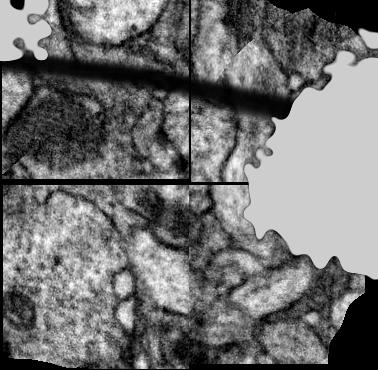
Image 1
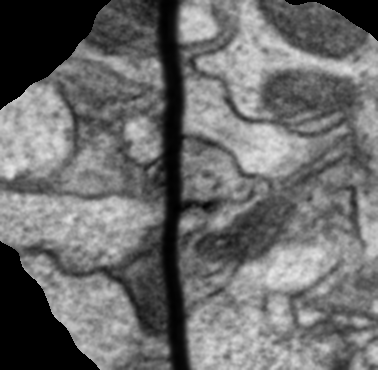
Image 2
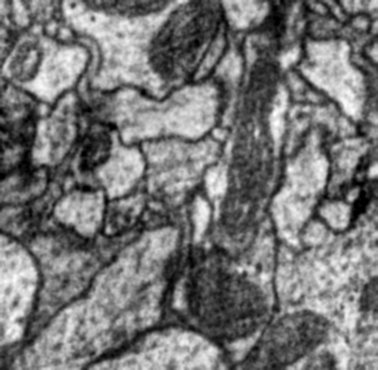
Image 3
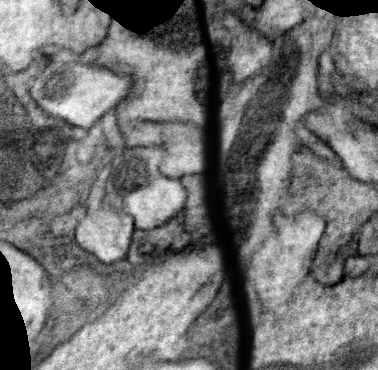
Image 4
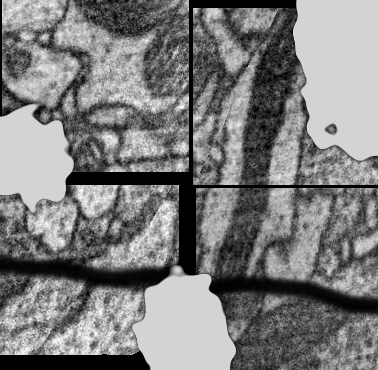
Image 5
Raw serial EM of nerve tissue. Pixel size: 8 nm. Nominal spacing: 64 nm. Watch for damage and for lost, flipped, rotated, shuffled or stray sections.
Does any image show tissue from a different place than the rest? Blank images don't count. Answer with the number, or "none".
none

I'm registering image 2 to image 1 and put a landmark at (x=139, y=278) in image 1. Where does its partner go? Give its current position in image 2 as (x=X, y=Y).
(x=280, y=286)

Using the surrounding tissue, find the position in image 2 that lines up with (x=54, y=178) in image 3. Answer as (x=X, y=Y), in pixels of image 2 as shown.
(x=153, y=95)

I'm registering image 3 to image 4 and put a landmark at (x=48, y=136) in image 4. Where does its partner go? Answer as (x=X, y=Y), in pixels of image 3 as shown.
(x=19, y=115)

